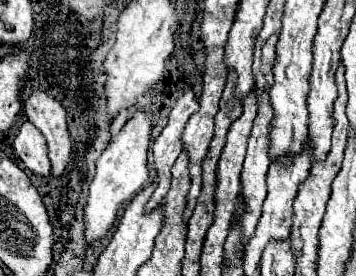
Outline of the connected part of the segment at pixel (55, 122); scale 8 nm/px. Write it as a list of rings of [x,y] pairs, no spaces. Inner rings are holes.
[[[33,91],[31,97],[25,101],[25,115],[47,139],[53,175],[61,175],[71,161],[73,151],[65,107],[47,93]]]

